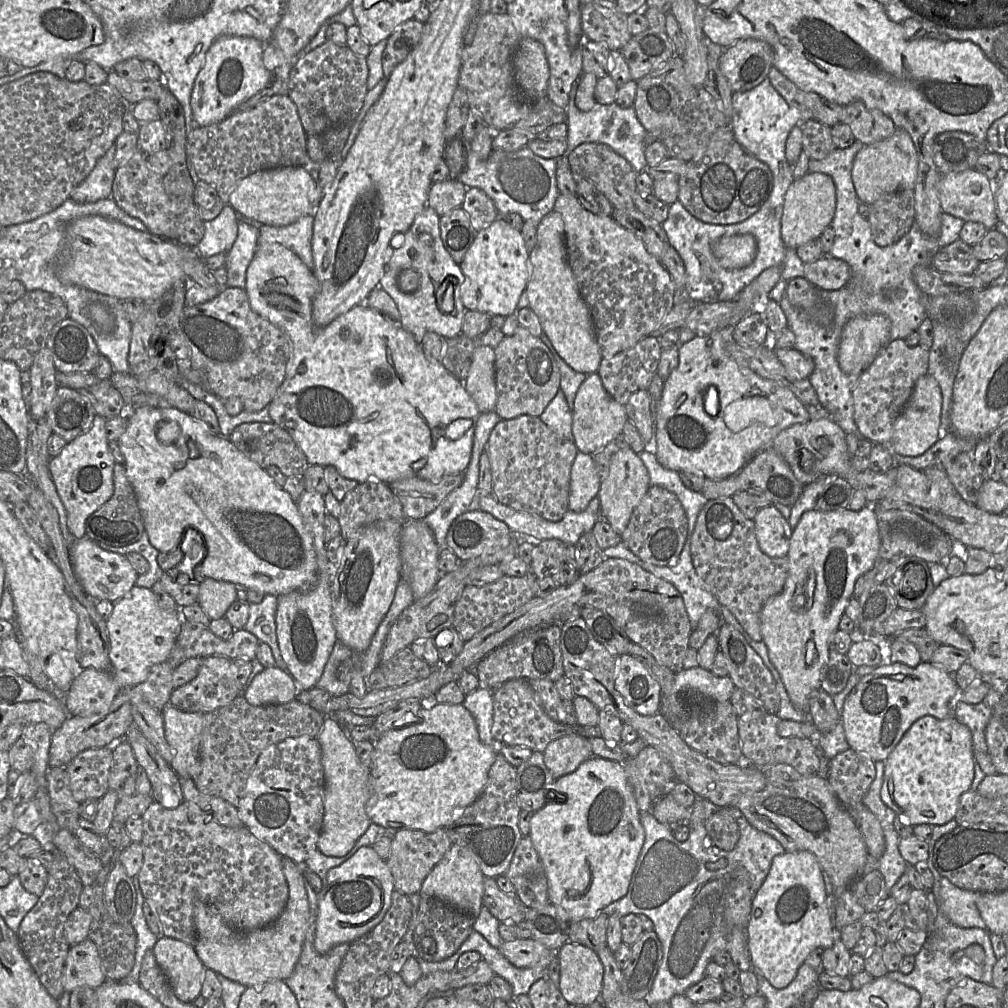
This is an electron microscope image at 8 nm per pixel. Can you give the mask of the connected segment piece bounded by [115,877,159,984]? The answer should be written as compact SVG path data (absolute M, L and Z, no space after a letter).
M138 877L132 878L132 883L136 892L136 908L130 921L136 933L135 962L130 973L118 983L132 984L139 982L139 973L143 958L147 951L152 950L159 937L151 932L143 914L144 897L140 889Z

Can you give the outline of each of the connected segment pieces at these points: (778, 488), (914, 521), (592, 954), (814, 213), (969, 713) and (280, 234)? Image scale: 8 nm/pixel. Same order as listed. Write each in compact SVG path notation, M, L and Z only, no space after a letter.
M772 448L758 452L740 471L719 480L705 478L701 493L713 500L721 497L732 497L736 492L747 491L750 488L762 490L768 499L792 507L801 495L805 485L793 474L788 463Z
M880 502L873 504L872 508L877 517L881 544L872 569L856 581L853 591L854 598L858 598L872 586L884 583L889 574L896 570L897 563L902 558L917 557L925 562L946 563L951 556L955 540L921 515L907 510L887 509Z
M568 941L558 950L559 990L569 1004L589 1006L600 999L603 965L595 951Z
M806 173L794 180L788 188L781 218L781 238L787 248L796 249L808 241L819 238L830 226L836 210L836 187L829 175Z
M958 699L954 709L956 719L971 731L974 751L987 753L985 730L993 713L992 708L984 702L967 704Z
M306 215L286 226L261 225L257 245L279 243L292 250L313 272L314 259L312 253L314 216Z

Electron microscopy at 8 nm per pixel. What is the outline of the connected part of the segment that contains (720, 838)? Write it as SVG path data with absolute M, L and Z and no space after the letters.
M721 807L714 812L706 823L707 834L714 846L724 851L731 851L740 839L740 829L731 815L731 807Z

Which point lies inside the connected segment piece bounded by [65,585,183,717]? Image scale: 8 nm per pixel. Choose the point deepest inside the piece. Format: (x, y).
(141, 634)

